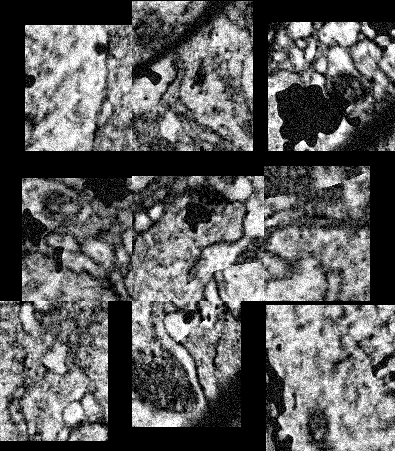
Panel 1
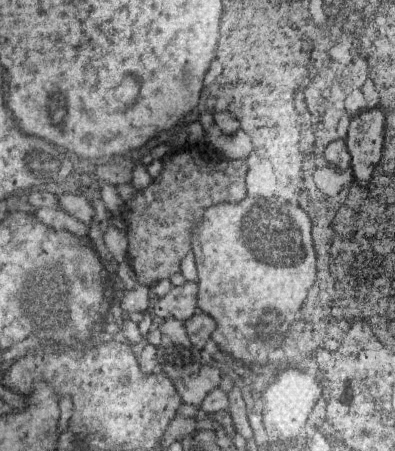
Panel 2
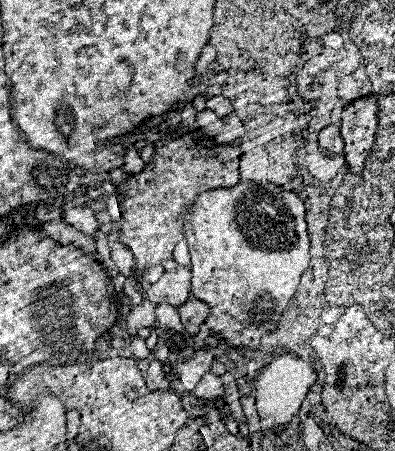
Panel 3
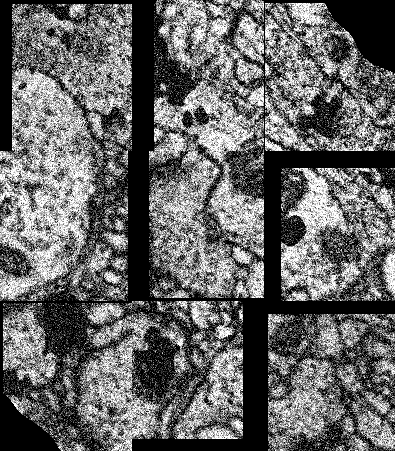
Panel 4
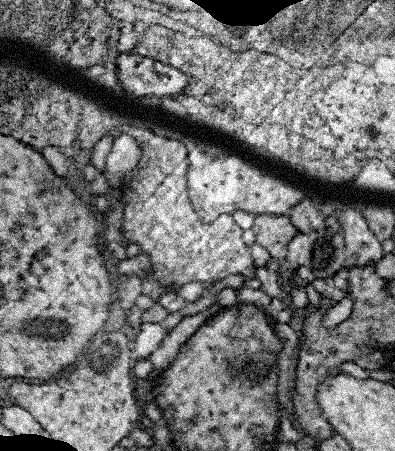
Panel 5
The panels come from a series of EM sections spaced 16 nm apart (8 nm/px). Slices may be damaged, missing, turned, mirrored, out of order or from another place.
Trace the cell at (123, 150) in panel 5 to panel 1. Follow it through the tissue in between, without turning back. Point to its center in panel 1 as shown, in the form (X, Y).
(239, 190)

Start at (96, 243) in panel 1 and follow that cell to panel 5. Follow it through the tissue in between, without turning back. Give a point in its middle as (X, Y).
(149, 339)

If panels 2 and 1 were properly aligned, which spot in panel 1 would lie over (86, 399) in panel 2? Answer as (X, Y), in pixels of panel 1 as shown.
(358, 275)

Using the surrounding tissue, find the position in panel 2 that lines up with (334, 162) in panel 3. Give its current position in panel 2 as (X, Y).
(341, 176)

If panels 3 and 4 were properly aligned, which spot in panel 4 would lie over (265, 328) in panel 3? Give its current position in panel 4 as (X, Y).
(352, 255)

